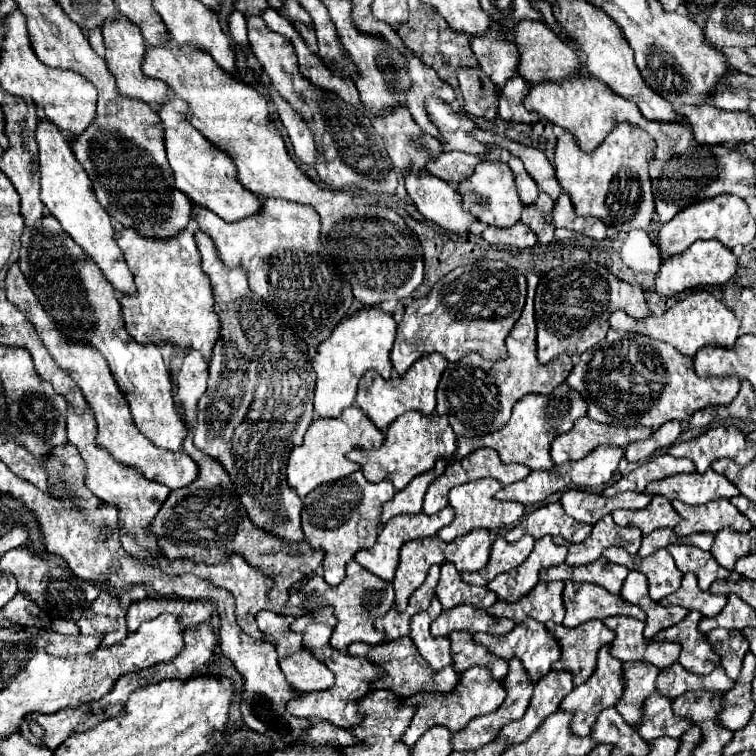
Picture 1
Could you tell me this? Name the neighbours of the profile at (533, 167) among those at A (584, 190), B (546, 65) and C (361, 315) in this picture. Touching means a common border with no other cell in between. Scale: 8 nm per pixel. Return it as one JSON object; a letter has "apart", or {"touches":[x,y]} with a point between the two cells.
{"A":{"touches":[556,176]},"B":"apart","C":"apart"}

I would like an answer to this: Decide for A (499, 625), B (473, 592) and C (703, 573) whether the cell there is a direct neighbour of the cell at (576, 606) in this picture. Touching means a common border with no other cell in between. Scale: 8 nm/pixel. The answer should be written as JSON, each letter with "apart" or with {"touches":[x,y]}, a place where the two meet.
{"A":"apart","B":"apart","C":"apart"}

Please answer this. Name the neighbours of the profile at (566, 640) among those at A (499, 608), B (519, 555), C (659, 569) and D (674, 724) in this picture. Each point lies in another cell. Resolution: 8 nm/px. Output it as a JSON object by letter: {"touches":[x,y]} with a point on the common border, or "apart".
{"A":{"touches":[553,621]},"B":"apart","C":"apart","D":"apart"}

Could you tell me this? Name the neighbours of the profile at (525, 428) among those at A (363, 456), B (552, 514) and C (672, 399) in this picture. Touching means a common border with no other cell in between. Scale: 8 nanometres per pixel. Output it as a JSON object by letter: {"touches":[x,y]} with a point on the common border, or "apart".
{"A":{"touches":[456,446]},"B":"apart","C":{"touches":[579,393]}}

